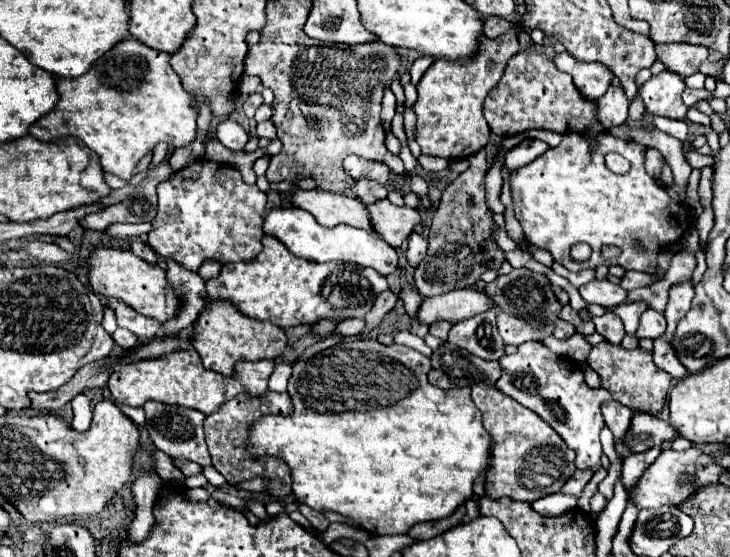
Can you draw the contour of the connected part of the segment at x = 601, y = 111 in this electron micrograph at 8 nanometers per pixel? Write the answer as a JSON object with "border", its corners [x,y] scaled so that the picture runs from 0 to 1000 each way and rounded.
{"border":[[[834,156],[826,174],[818,181],[818,214],[826,224],[826,232],[837,232],[845,224],[853,224],[859,214],[859,192],[862,185],[856,181],[856,167],[851,167],[848,156]]]}

